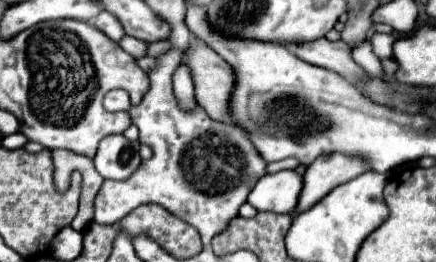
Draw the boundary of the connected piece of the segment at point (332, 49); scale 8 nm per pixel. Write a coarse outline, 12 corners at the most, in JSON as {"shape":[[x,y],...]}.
{"shape":[[326,38],[300,42],[292,52],[304,62],[336,70],[350,82],[364,74],[350,46]]}

